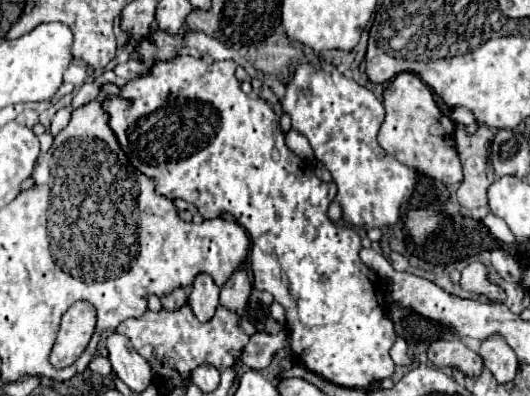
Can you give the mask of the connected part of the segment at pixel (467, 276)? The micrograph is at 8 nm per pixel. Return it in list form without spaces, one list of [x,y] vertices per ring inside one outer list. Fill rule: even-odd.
[[[474,262],[470,266],[466,266],[462,270],[462,276],[460,276],[460,286],[466,290],[466,292],[476,292],[476,294],[484,294],[492,300],[500,300],[504,302],[506,300],[506,292],[504,288],[500,288],[498,284],[492,284],[488,280],[488,268],[480,262]]]

